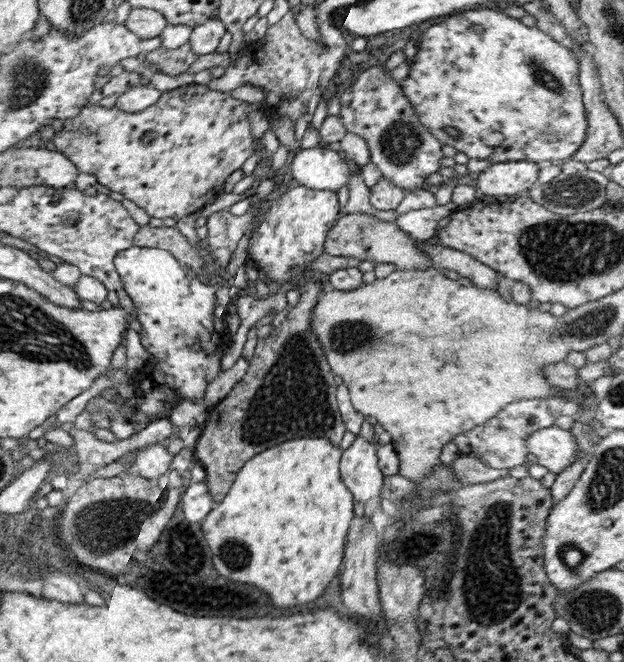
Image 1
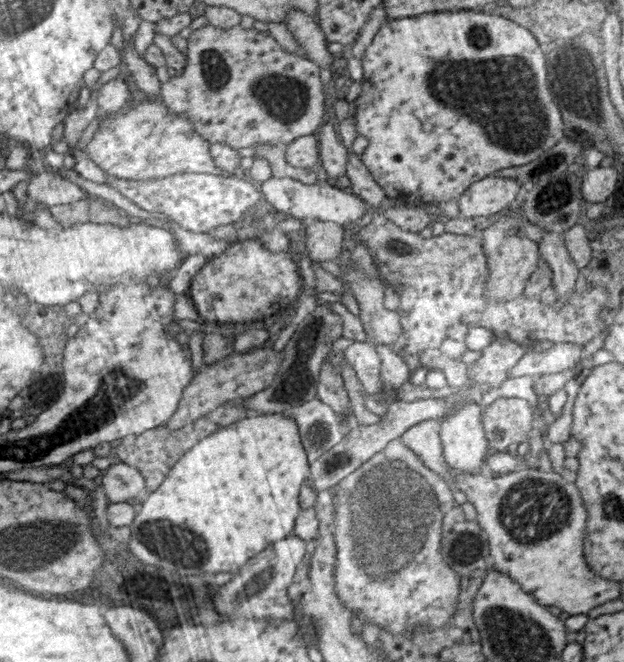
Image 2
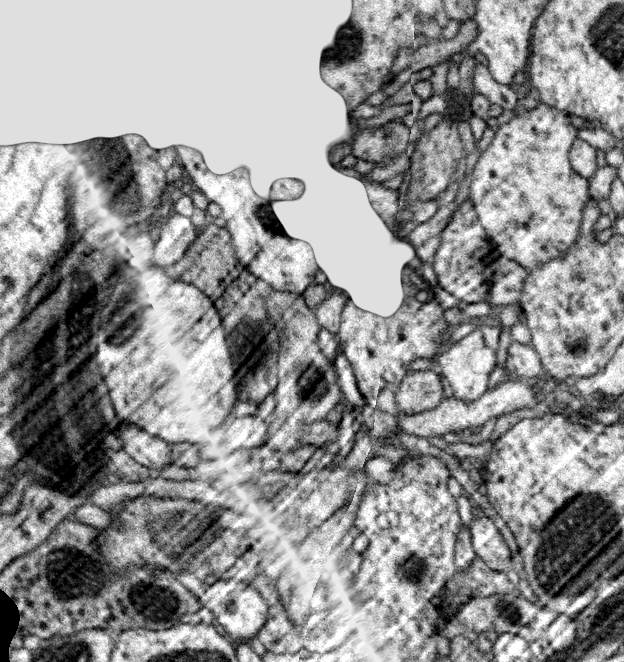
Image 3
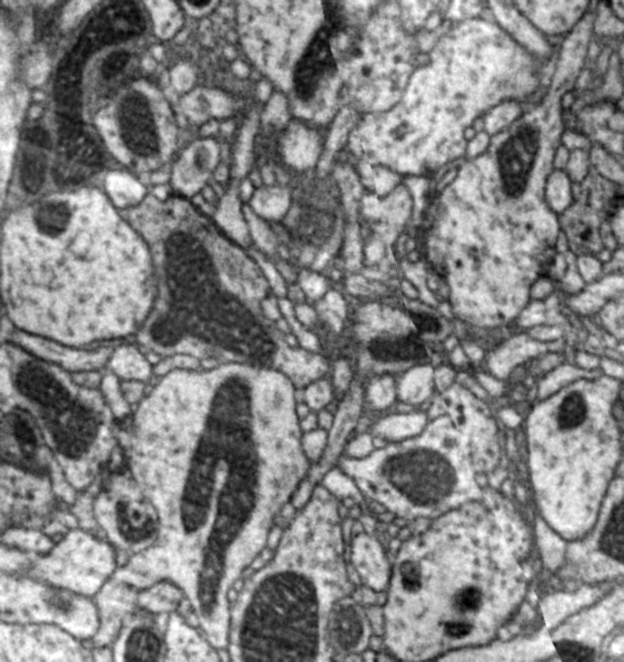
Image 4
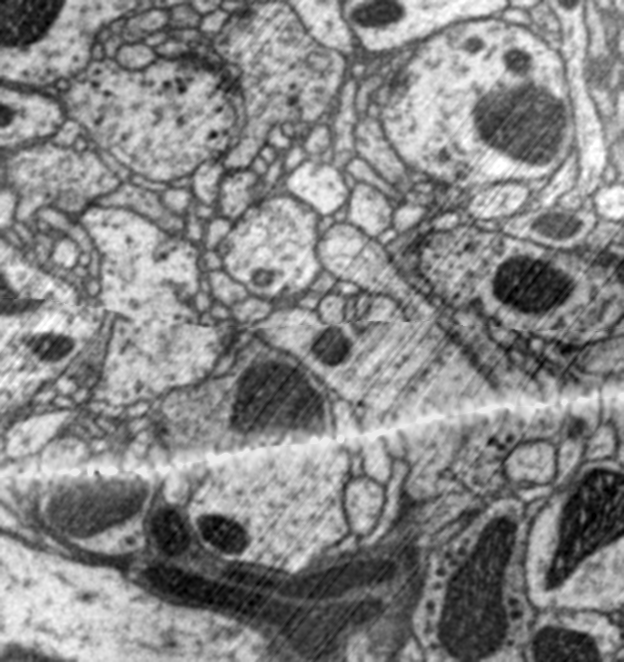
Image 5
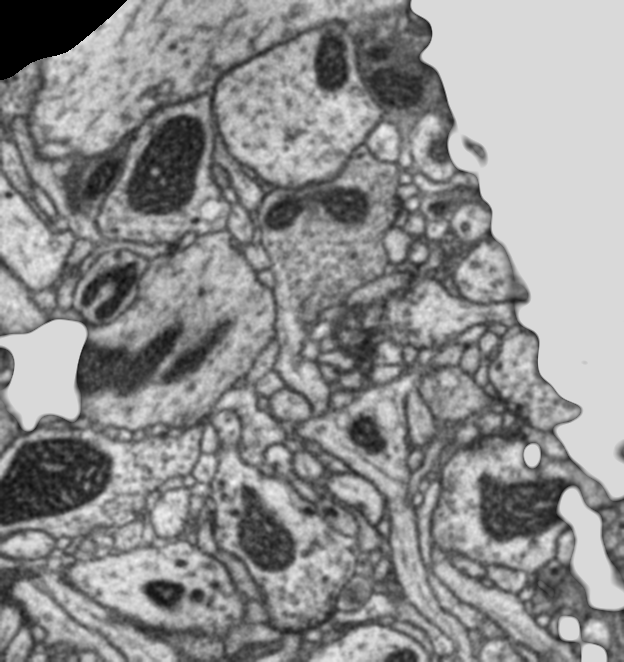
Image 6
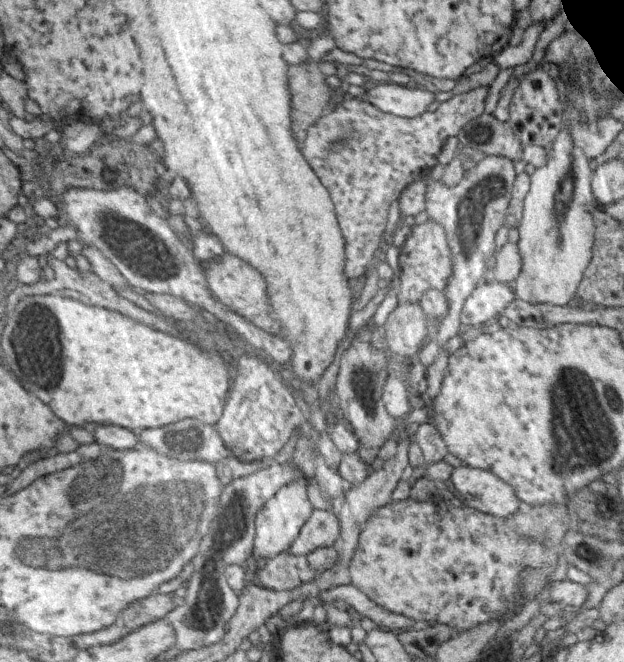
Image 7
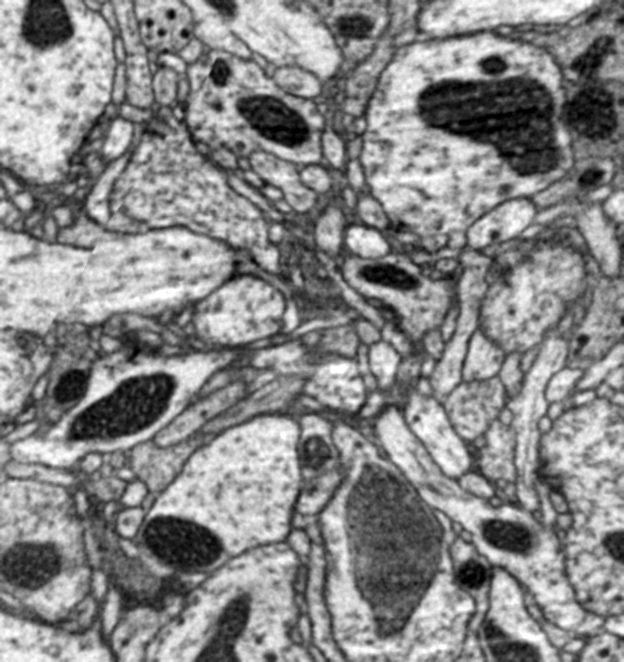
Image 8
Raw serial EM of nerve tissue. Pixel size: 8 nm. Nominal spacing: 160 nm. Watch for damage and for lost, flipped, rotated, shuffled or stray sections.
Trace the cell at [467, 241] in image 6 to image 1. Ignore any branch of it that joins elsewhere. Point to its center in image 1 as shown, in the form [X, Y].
[154, 461]

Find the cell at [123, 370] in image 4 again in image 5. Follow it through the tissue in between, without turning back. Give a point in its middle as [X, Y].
[363, 498]

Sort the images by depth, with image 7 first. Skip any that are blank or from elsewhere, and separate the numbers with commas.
7, 8, 2, 3, 5, 1, 4, 6

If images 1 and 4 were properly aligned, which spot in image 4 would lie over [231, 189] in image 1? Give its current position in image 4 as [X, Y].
[435, 285]

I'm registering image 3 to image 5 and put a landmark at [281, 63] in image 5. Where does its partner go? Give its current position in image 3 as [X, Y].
[599, 311]

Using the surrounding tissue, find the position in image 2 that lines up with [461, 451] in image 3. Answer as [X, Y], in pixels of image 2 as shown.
[389, 220]

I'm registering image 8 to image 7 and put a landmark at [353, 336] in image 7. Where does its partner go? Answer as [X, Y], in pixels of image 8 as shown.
[315, 258]

